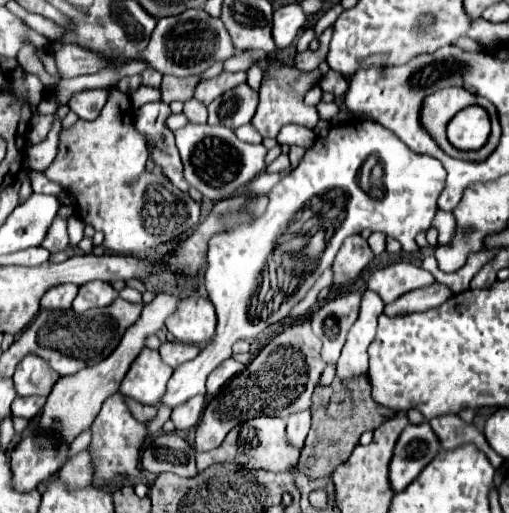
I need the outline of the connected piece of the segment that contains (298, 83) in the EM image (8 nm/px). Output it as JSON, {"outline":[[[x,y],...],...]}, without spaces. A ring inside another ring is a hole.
{"outline":[[[268,57],[268,67],[260,85],[260,105],[256,115],[252,117],[252,125],[258,129],[258,133],[262,137],[276,137],[278,131],[288,125],[288,123],[296,123],[308,129],[314,129],[318,123],[318,111],[316,107],[308,107],[304,103],[304,95],[306,91],[310,91],[312,87],[318,85],[322,73],[320,71],[298,71],[287,64],[280,62],[276,57]]]}

